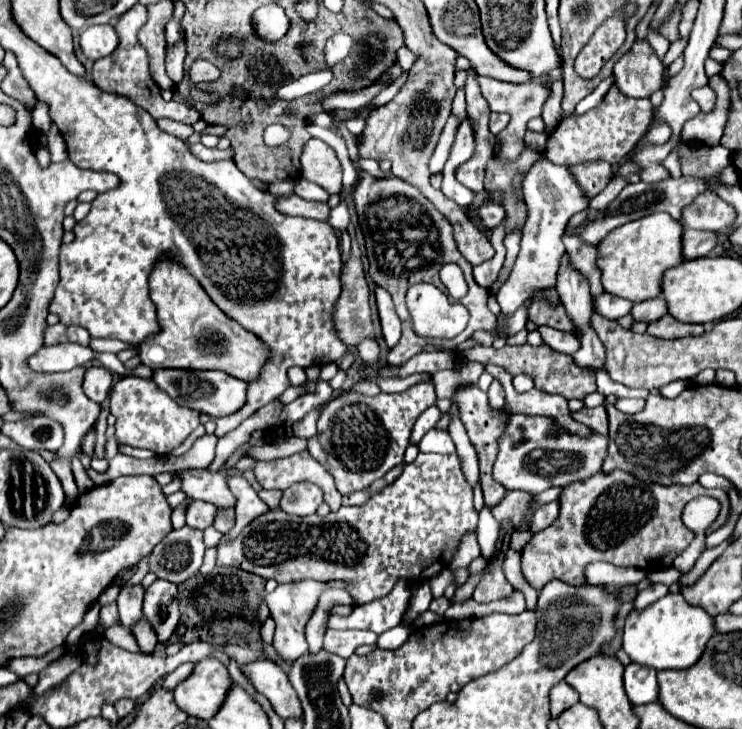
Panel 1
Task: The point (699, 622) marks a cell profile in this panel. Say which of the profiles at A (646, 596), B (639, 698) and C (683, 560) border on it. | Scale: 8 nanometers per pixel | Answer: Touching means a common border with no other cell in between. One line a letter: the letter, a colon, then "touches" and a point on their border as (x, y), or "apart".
A: touches (651, 603)
B: touches (645, 665)
C: apart

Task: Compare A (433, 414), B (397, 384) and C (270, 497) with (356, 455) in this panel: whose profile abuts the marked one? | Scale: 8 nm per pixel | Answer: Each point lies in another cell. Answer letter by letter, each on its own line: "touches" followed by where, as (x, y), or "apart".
A: touches (417, 419)
B: touches (406, 389)
C: apart

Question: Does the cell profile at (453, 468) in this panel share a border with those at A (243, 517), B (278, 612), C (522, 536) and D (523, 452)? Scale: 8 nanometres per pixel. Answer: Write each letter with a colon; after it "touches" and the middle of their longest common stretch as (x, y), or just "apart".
A: touches (247, 524)
B: touches (302, 579)
C: apart
D: apart

